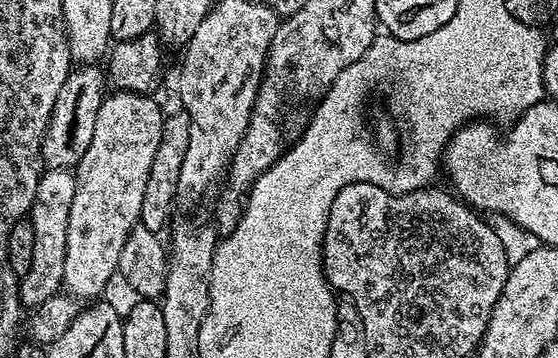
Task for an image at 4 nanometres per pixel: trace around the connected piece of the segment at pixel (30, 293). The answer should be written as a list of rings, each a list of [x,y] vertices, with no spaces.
[[[46,168],[36,184],[36,196],[28,221],[32,224],[32,233],[36,236],[36,248],[32,248],[32,268],[21,275],[18,283],[18,301],[23,307],[33,308],[44,304],[48,296],[63,289],[64,248],[68,242],[68,211],[72,209],[72,196],[76,196],[75,171],[70,168]]]

